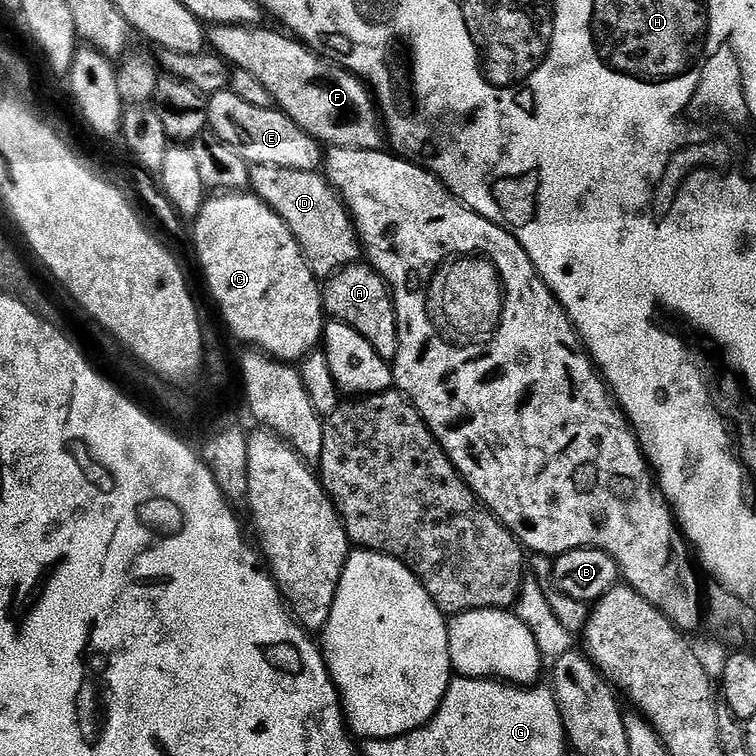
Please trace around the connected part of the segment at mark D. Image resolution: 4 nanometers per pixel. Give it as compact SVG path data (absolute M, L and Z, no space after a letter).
M254 164L250 168L251 191L282 218L294 234L310 270L317 278L335 276L342 268L357 263L362 256L360 235L344 199L320 172L307 172L286 166Z

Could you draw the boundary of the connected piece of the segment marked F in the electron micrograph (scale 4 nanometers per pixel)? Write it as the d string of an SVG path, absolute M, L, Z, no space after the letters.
M212 24L207 29L206 40L225 64L254 74L270 92L273 105L321 145L354 150L383 149L386 129L375 95L368 85L353 72L333 64L291 35L264 27Z

